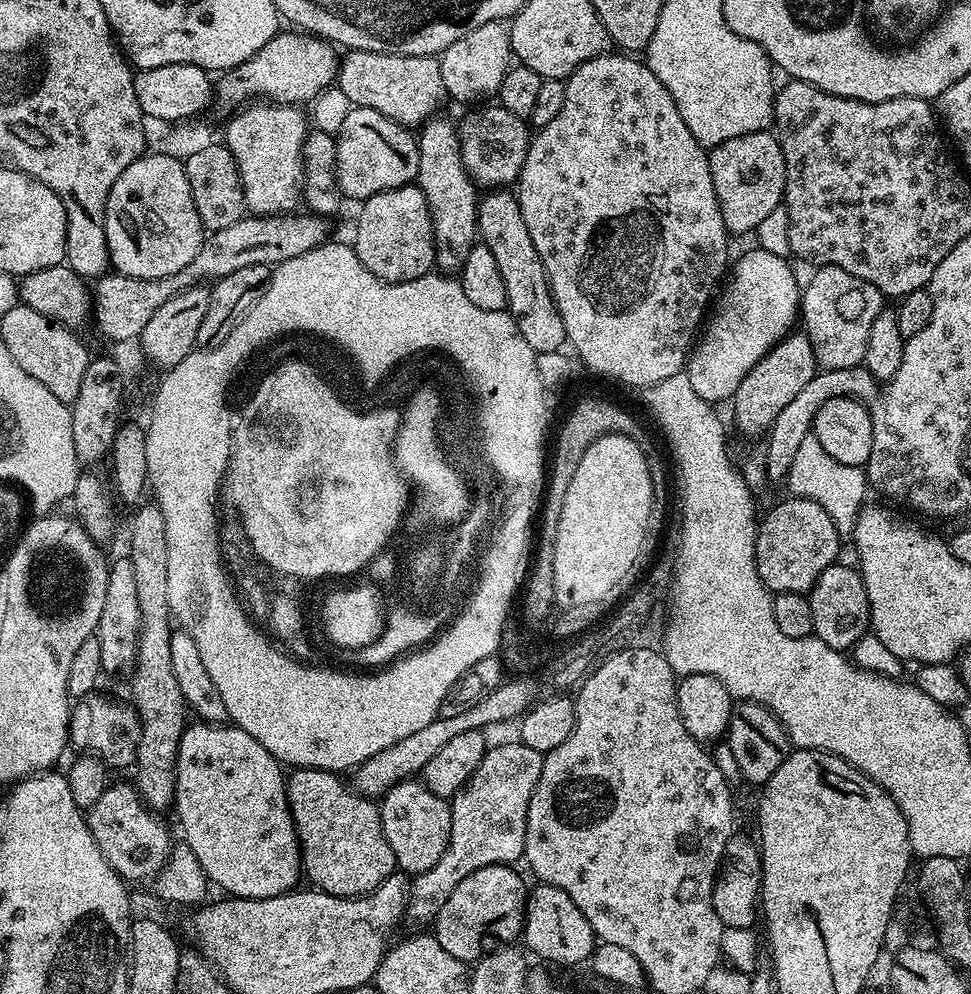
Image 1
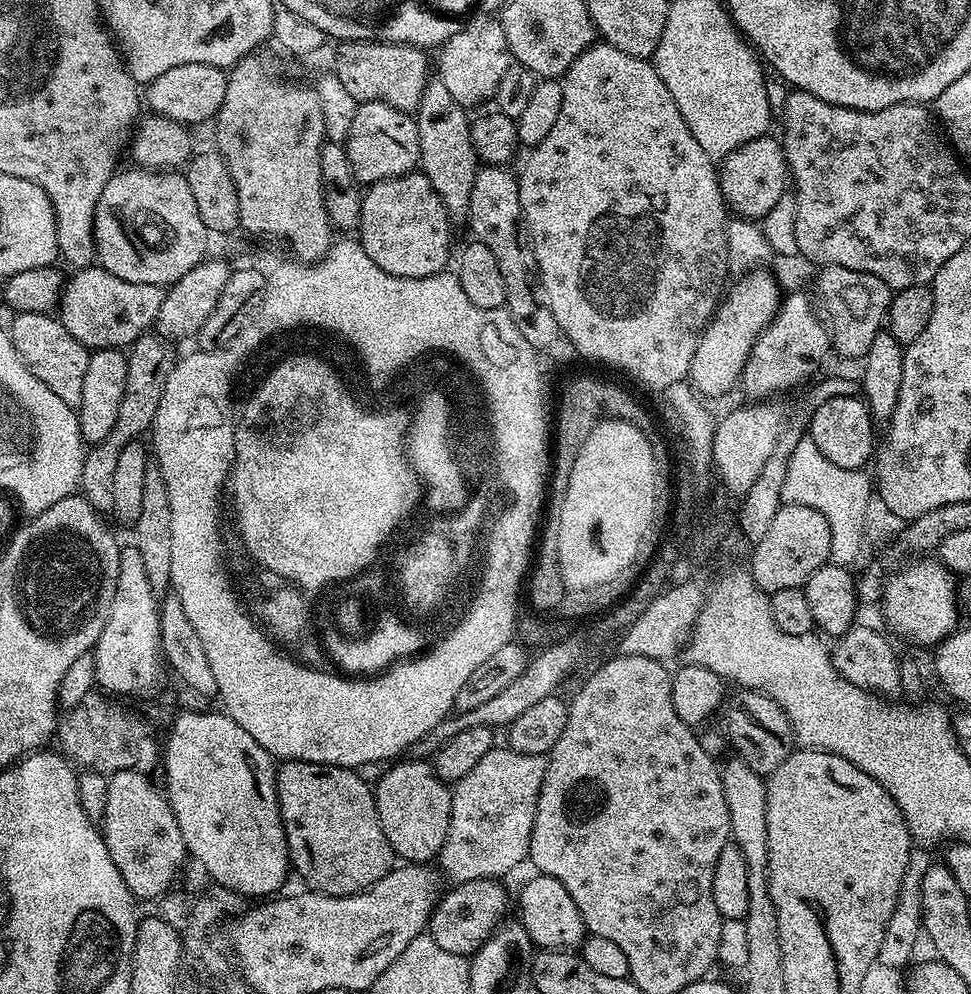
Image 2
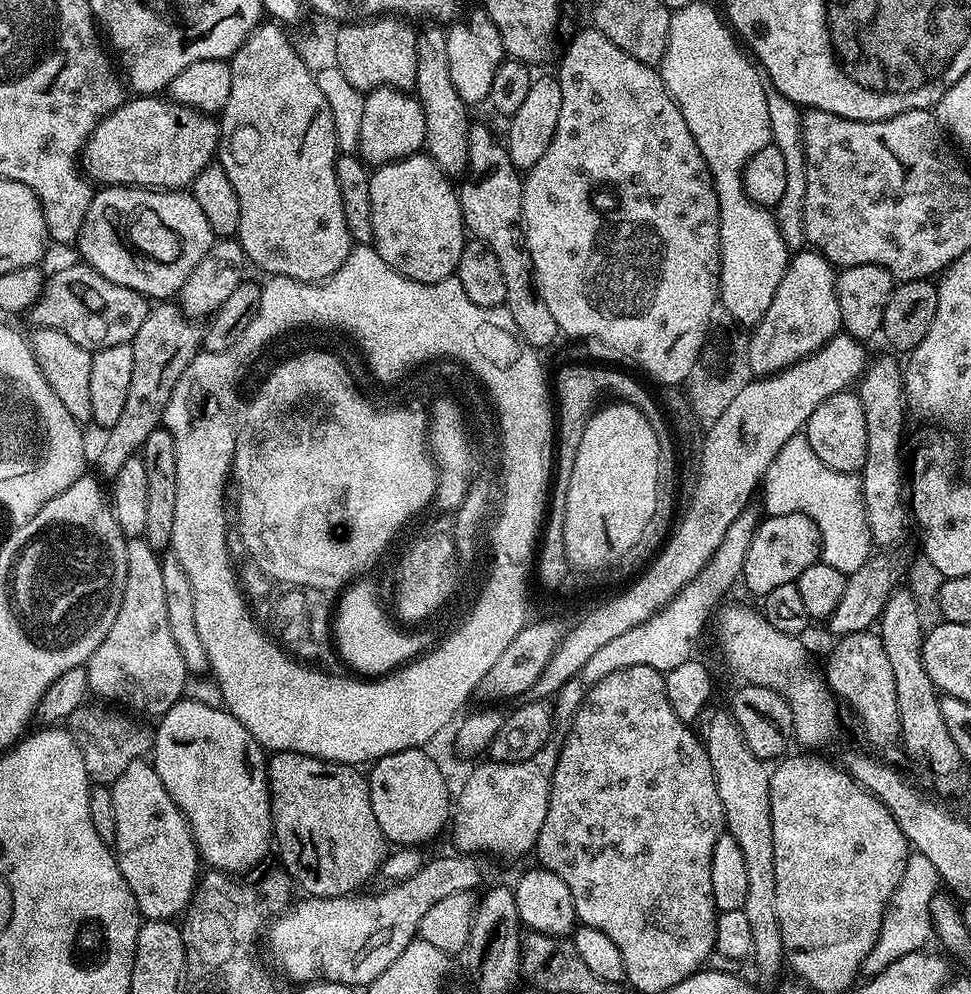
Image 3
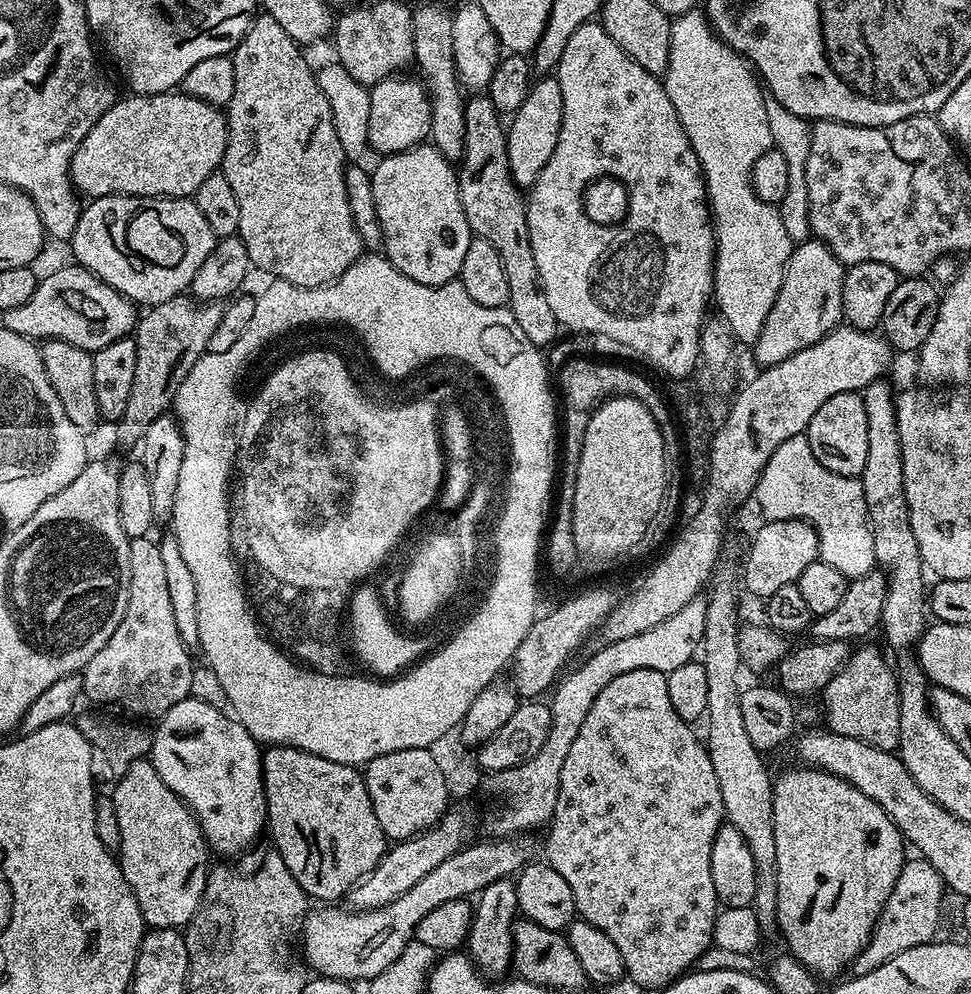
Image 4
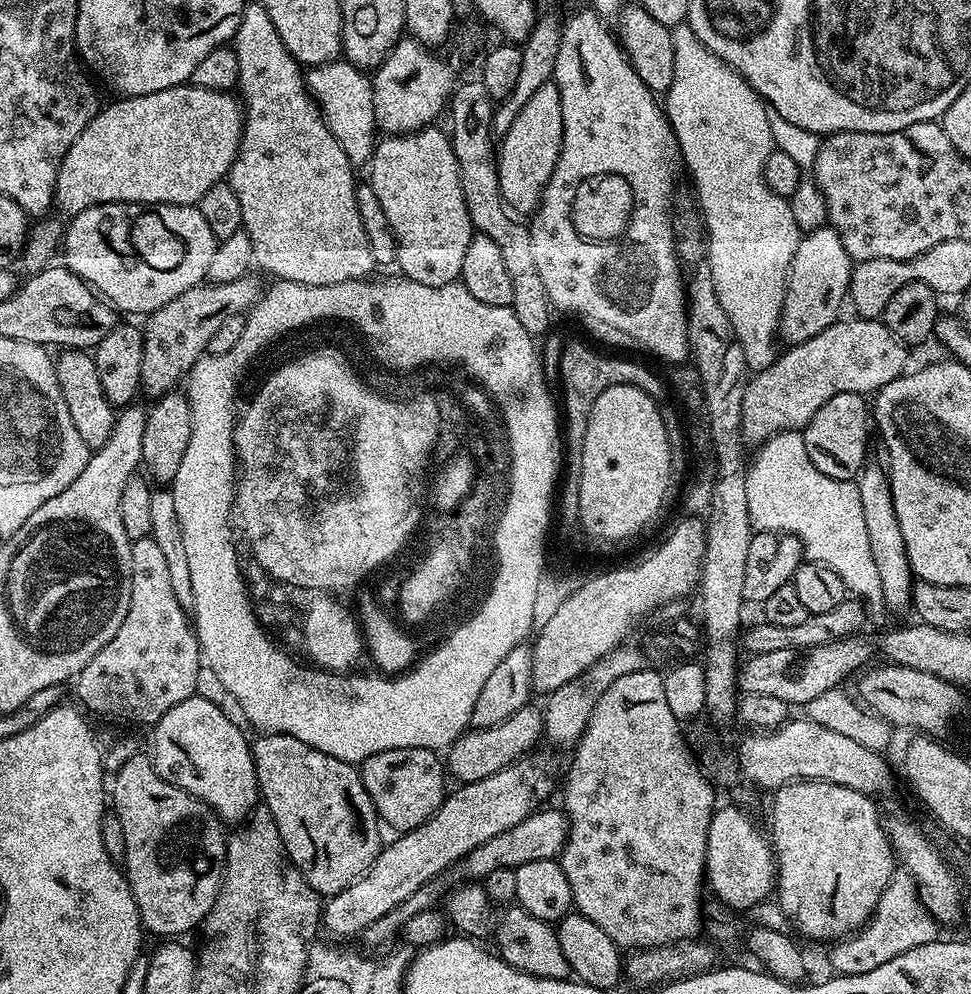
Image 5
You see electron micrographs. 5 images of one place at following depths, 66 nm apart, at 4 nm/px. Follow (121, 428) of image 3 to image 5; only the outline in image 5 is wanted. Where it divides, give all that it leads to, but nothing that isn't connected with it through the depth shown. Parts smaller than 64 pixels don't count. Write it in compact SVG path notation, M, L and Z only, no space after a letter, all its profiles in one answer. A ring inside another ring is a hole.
M252 278L214 284L201 282L196 287L178 294L166 306L147 317L148 325L143 325L144 345L142 346L142 374L140 387L152 398L159 398L165 392L171 392L176 384L185 379L200 357L208 351L210 338L218 334L226 318L234 318L247 313L260 299L262 288Z

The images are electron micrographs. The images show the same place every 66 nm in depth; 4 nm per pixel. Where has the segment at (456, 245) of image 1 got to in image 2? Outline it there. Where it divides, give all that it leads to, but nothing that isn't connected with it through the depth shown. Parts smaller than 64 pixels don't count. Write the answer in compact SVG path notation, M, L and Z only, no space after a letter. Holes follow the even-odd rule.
M439 78L429 79L414 113L420 143L419 171L430 178L430 186L434 186L434 190L442 198L449 217L460 222L467 221L470 190L474 190L474 178L478 171L472 126L467 114L466 108L454 100Z

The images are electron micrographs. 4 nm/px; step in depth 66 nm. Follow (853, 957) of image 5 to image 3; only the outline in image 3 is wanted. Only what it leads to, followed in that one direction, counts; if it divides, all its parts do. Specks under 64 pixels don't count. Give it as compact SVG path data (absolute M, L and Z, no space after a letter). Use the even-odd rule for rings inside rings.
M911 851L908 855L906 868L902 878L895 888L891 902L884 913L882 930L874 950L864 959L863 973L867 977L874 977L884 972L894 962L905 957L906 954L921 951L925 942L932 936L932 924L930 918L930 900L937 893L940 879L931 861L921 852Z

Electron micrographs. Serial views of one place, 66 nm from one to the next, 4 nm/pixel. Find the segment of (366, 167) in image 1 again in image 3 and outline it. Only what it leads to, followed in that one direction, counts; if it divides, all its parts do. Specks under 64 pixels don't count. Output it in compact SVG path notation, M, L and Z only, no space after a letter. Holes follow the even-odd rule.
M375 88L365 95L358 145L358 155L365 165L379 166L415 156L424 148L425 138L426 120L415 95L394 88Z

